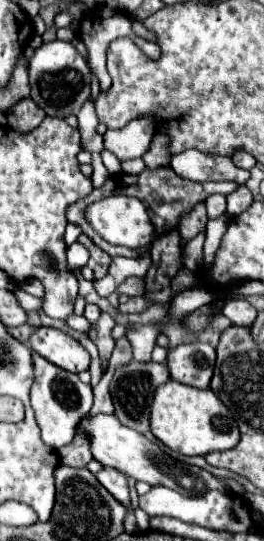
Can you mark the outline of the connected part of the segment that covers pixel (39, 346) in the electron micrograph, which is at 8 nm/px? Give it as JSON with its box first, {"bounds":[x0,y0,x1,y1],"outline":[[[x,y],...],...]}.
{"bounds":[29,327,89,373],"outline":[[[39,327],[29,337],[29,345],[43,359],[65,371],[81,373],[89,367],[89,353],[69,333],[61,329]]]}

